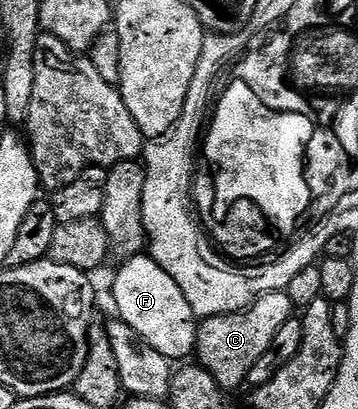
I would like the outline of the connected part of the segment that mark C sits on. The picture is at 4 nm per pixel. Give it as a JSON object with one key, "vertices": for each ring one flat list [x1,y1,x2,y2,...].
{"vertices":[[287,290,265,291,244,311,203,320,196,328,195,358,200,358,199,366,205,367,225,392,232,393,235,387,243,388,247,384,250,369,258,357,270,349,270,341,274,341,278,329,293,317,294,308]]}

